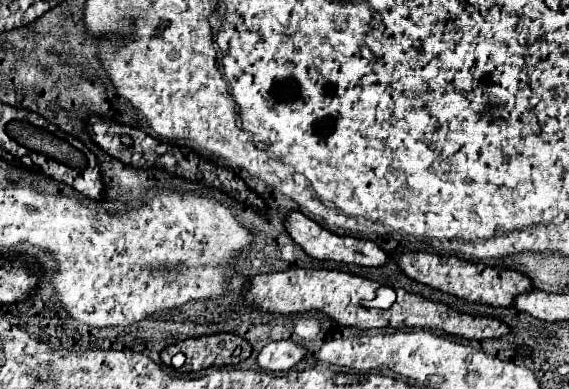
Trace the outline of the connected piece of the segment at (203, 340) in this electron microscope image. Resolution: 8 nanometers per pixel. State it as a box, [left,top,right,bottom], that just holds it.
[161,334,251,372]

